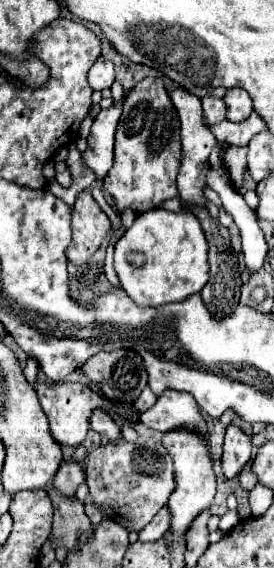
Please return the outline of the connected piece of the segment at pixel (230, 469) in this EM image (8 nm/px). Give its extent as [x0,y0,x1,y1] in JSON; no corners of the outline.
[222,425,250,479]

